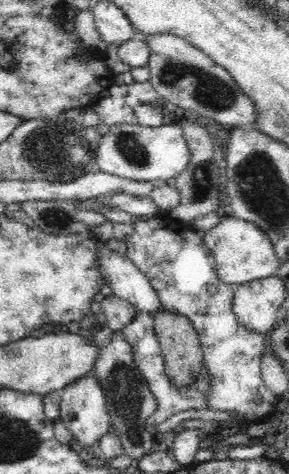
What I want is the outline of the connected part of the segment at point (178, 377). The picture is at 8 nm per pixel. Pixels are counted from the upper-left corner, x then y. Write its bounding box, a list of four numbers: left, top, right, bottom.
[153,308,203,388]

